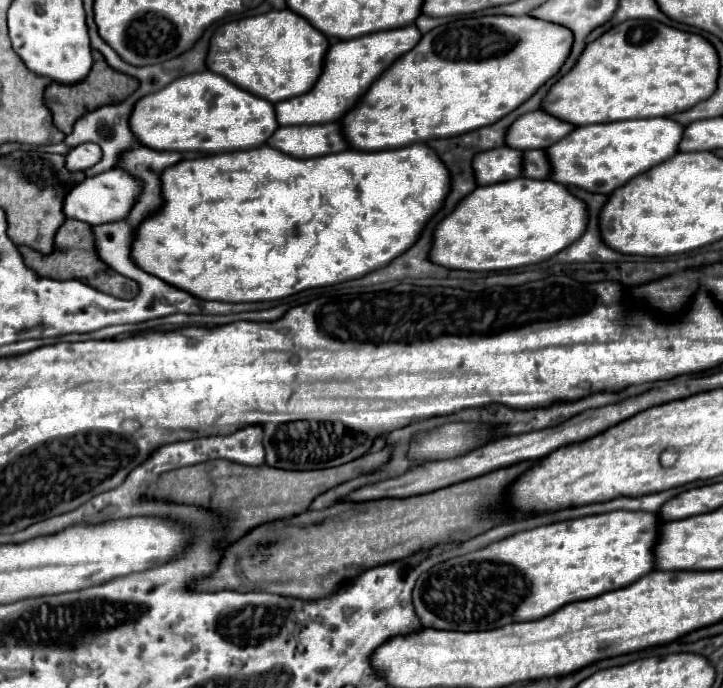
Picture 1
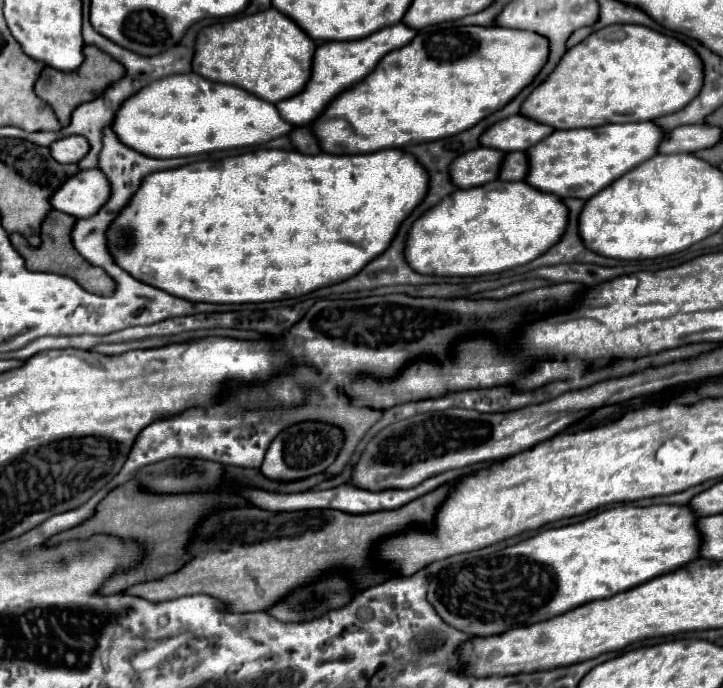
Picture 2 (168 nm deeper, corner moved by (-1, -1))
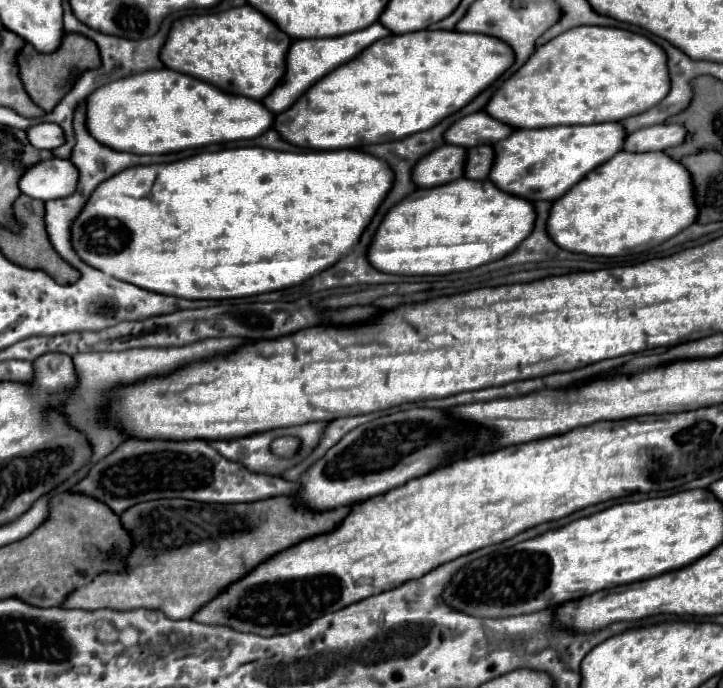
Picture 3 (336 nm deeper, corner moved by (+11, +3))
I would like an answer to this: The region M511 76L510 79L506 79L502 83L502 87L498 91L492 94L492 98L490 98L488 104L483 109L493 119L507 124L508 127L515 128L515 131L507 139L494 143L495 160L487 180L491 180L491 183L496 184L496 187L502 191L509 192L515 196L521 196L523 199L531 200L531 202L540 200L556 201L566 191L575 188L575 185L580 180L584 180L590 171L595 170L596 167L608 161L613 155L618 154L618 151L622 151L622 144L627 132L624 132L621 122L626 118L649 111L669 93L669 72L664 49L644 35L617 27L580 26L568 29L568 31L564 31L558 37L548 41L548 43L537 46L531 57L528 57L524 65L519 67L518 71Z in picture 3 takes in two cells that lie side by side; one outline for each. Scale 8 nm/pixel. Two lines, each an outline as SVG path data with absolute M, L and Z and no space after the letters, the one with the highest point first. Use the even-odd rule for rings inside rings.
M580 26L539 45L522 67L492 94L484 112L515 129L622 122L655 107L669 93L669 72L664 49L639 33L623 28Z
M604 122L588 125L550 126L536 129L515 129L507 139L494 143L495 160L488 174L487 180L502 191L509 192L523 199L536 202L540 200L556 201L566 191L584 180L590 171L608 161L613 155L622 151L622 144L626 138L621 122Z

